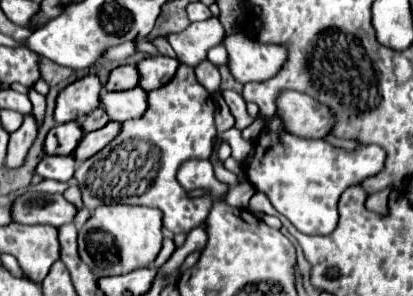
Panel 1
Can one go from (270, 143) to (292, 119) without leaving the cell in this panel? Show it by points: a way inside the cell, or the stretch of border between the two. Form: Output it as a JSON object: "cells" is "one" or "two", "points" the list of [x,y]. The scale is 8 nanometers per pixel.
{"cells":"two","points":[[275,115],[282,121],[285,131],[288,131],[290,134],[292,134],[292,136],[302,137],[303,139],[324,139]]}

